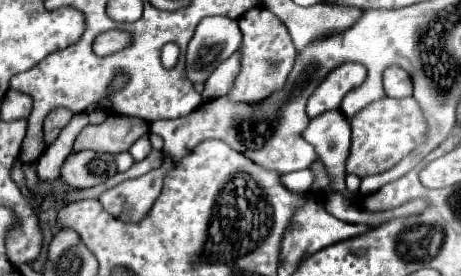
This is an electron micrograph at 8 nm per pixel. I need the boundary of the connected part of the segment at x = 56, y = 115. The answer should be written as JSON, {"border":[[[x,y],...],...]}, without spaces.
{"border":[[[65,108],[54,109],[44,121],[44,140],[49,146],[56,139],[67,123],[73,118],[74,114]]]}

